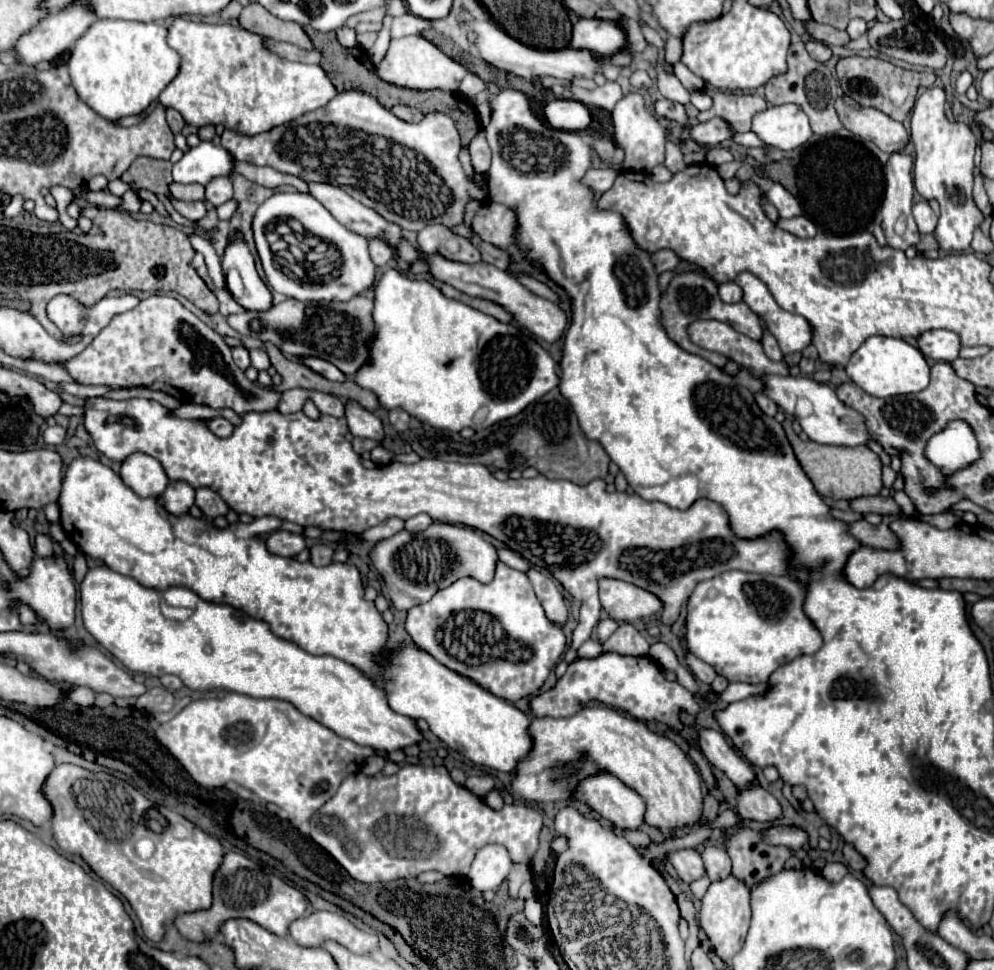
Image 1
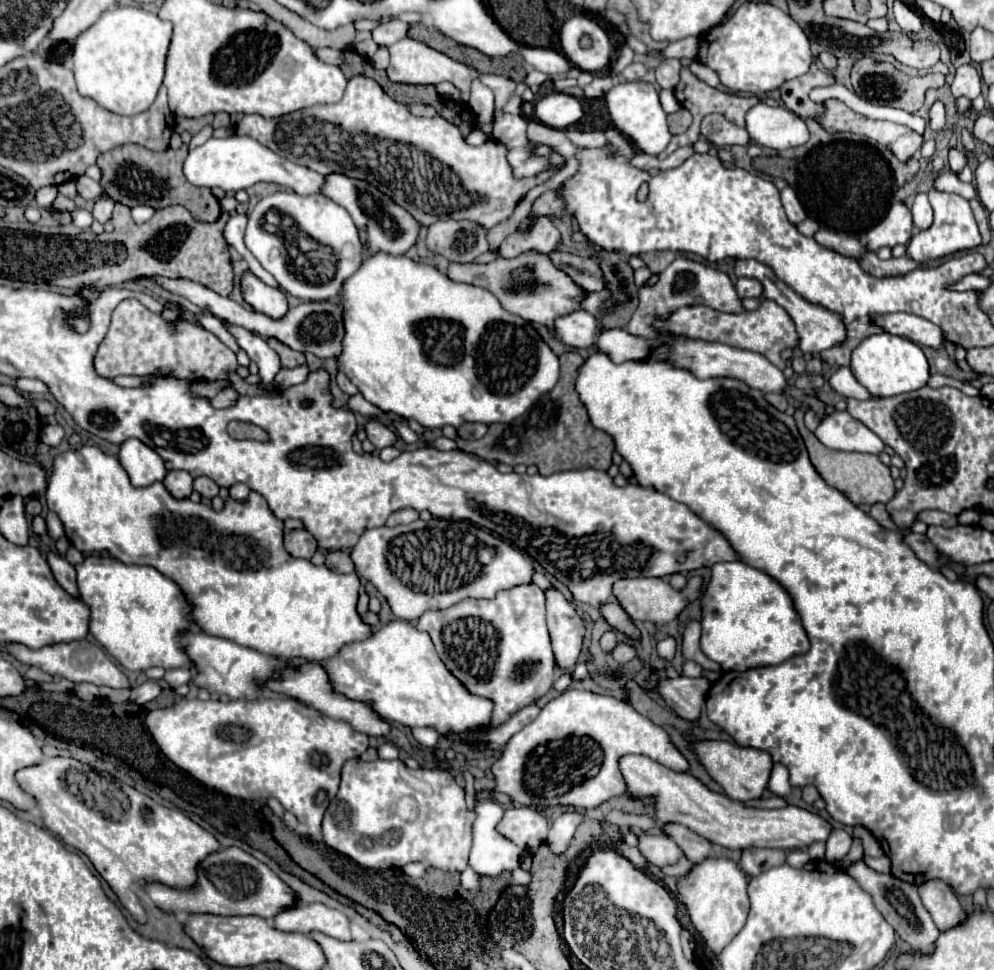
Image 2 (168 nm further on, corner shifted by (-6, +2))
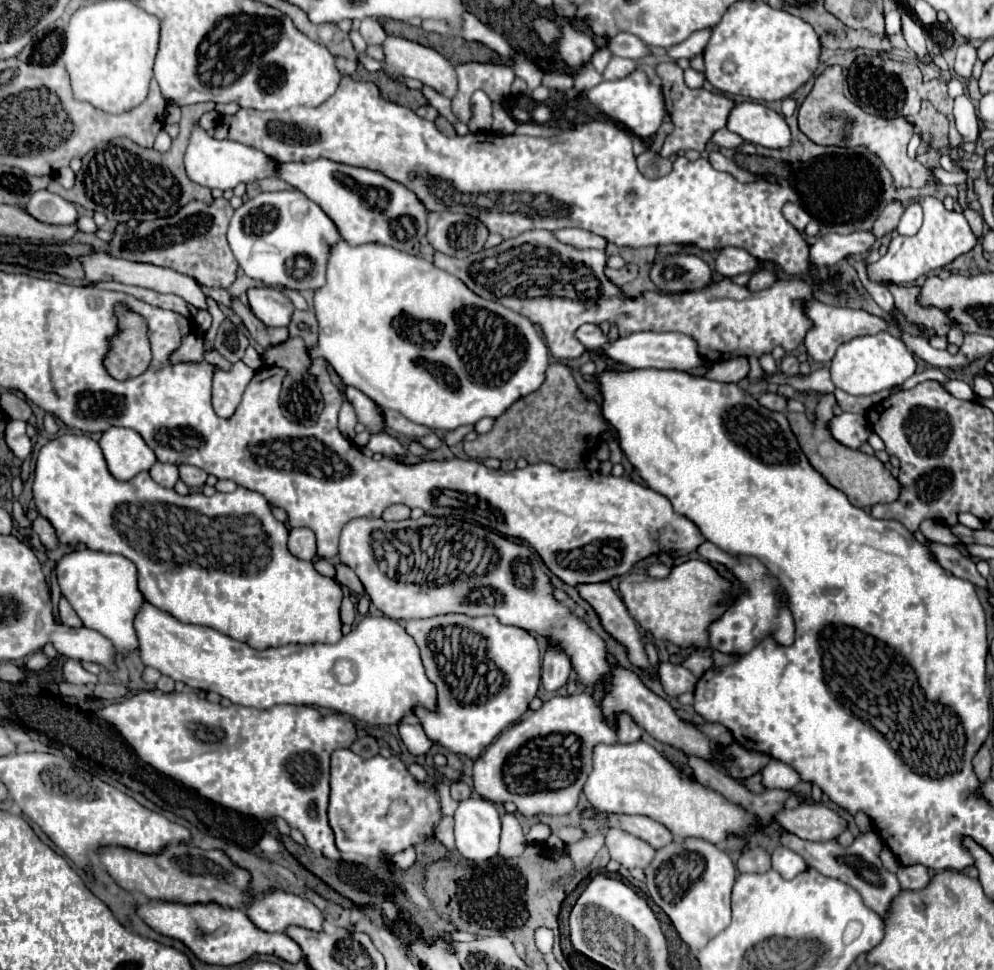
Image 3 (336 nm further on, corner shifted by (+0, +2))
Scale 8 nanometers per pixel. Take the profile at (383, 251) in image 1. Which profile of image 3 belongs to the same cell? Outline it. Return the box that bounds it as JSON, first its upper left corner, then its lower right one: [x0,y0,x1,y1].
[276,158,428,252]

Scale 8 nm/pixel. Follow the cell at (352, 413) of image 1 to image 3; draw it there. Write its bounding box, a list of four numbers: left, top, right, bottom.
[368,434,406,458]

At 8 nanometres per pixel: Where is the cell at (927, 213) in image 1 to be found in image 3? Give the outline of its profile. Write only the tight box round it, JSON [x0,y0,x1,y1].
[896,202,922,236]

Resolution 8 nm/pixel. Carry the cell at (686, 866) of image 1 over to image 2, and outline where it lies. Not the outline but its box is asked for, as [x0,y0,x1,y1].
[640,834,684,866]

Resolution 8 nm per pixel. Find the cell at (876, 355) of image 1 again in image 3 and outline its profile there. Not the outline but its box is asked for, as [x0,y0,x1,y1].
[830,332,916,396]

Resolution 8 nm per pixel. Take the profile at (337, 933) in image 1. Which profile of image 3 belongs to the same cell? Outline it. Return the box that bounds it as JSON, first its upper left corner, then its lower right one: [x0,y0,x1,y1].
[246,890,322,932]

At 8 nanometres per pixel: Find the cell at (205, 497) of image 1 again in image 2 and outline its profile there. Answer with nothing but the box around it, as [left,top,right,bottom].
[194,476,218,500]

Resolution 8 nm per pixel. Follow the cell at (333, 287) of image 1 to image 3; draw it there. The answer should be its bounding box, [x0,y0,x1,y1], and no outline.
[228,190,340,290]

